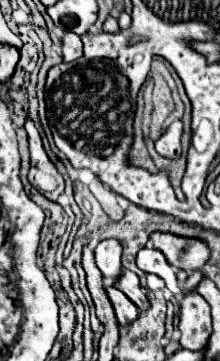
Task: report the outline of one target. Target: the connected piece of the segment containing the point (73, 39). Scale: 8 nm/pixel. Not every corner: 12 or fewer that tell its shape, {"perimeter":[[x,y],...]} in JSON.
{"perimeter":[[64,33],[64,61],[82,57],[82,41],[76,33]]}

